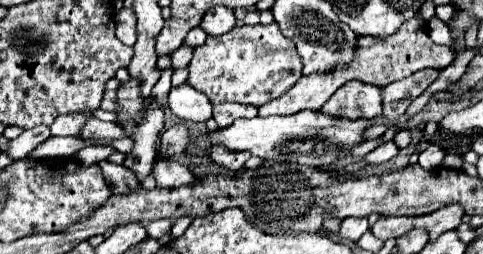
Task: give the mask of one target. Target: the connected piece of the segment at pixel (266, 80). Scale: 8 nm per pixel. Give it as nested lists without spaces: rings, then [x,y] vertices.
[[[272,22],[266,26],[236,26],[228,34],[208,36],[202,46],[194,48],[188,72],[190,76],[186,82],[206,94],[212,104],[240,102],[262,106],[284,96],[300,80],[302,60],[292,40],[288,40]]]

